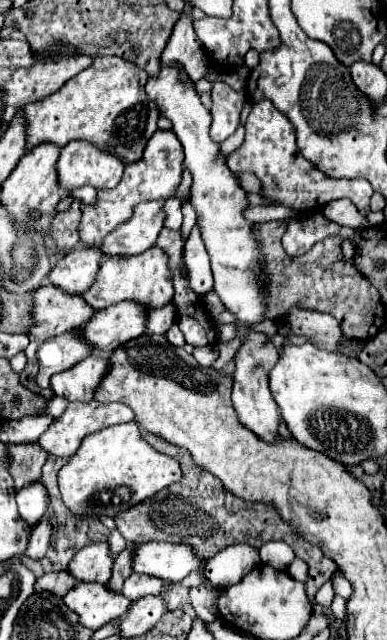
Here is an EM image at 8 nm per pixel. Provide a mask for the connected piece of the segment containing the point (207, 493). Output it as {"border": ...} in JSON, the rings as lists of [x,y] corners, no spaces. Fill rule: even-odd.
{"border":[[[146,433],[144,437],[154,449],[158,449],[166,455],[178,457],[184,477],[180,483],[166,487],[164,495],[154,495],[154,497],[146,499],[146,503],[138,503],[138,507],[130,507],[128,511],[118,513],[114,517],[116,529],[128,543],[136,543],[136,545],[146,543],[146,541],[188,543],[194,547],[194,551],[202,559],[210,559],[212,555],[216,555],[218,551],[222,551],[224,547],[234,545],[234,543],[250,543],[252,547],[260,547],[262,543],[272,541],[272,539],[286,541],[292,547],[292,551],[300,559],[304,559],[310,567],[310,579],[306,581],[308,597],[314,597],[316,591],[336,571],[336,563],[332,559],[324,557],[324,553],[318,547],[312,547],[300,535],[294,535],[290,531],[290,527],[274,513],[274,509],[240,509],[240,507],[232,509],[232,503],[238,499],[222,487],[218,477],[210,475],[210,471],[206,471],[204,467],[198,467],[198,463],[194,463],[192,455],[186,449],[166,443],[166,439],[162,439],[154,433]],[[206,515],[210,515],[212,519],[206,519]]]}

